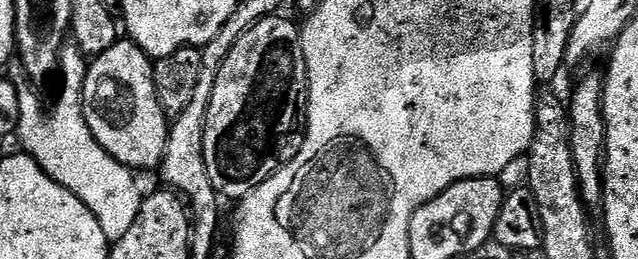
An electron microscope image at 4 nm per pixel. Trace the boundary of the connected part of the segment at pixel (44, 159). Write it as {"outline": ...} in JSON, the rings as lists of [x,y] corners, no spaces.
{"outline":[[[65,45],[58,58],[58,66],[61,71],[64,69],[64,91],[60,94],[60,103],[49,114],[44,111],[34,91],[20,90],[18,139],[24,145],[21,146],[23,153],[29,154],[56,183],[74,192],[74,196],[94,212],[109,243],[117,242],[130,232],[130,228],[134,228],[134,220],[138,220],[142,193],[136,187],[137,175],[103,150],[86,124],[82,105],[84,77],[88,71],[85,55],[75,45]]]}

